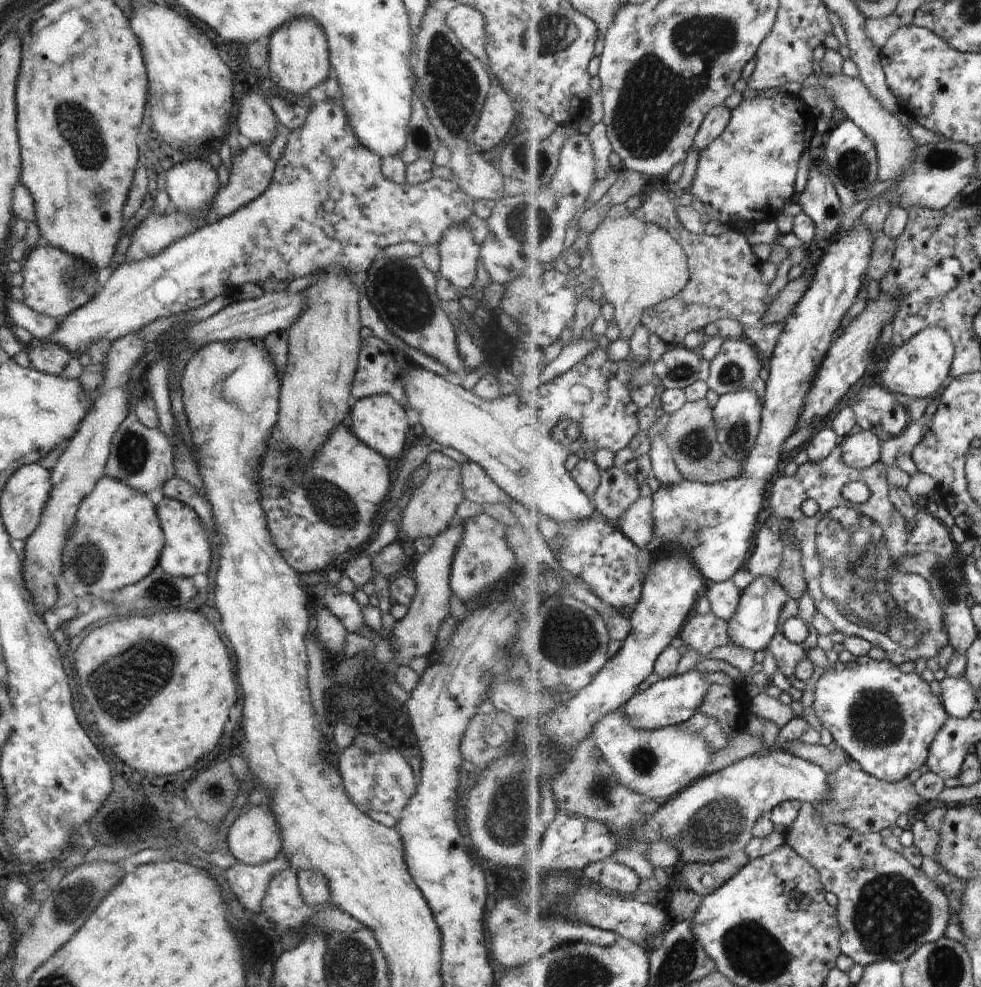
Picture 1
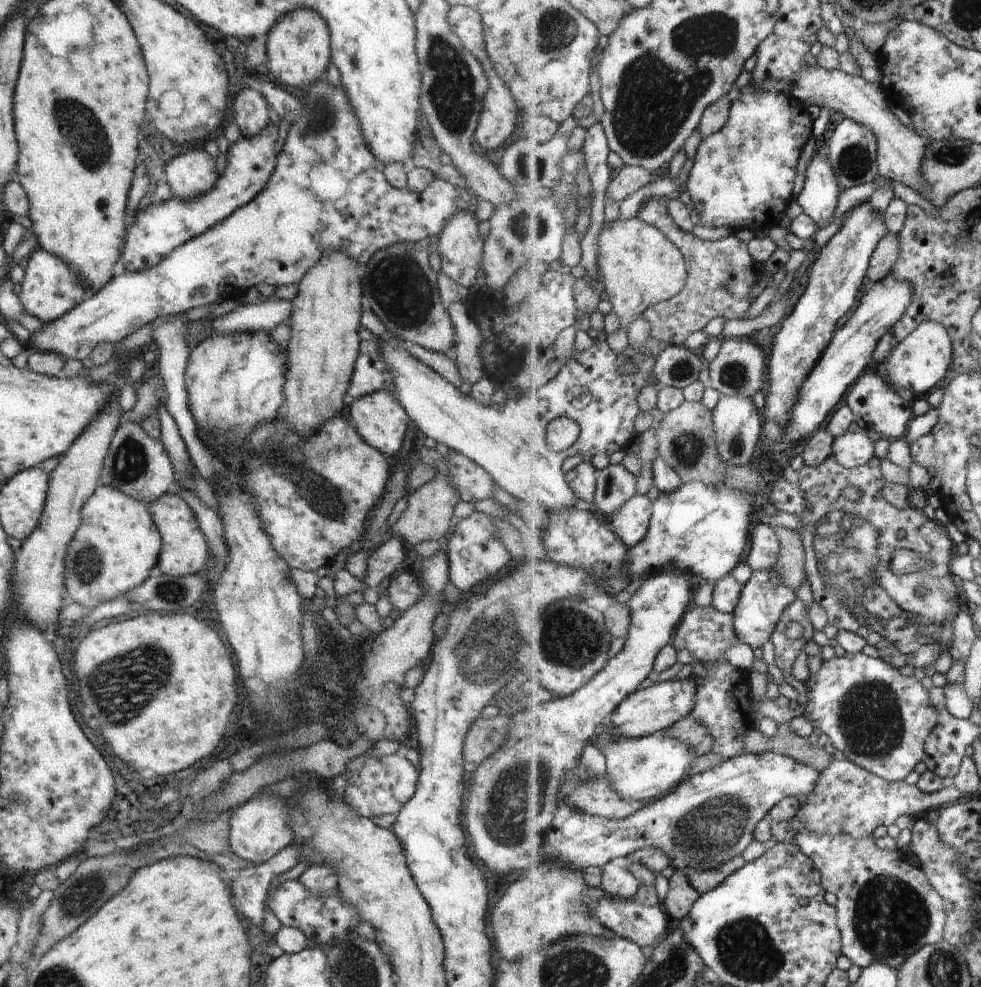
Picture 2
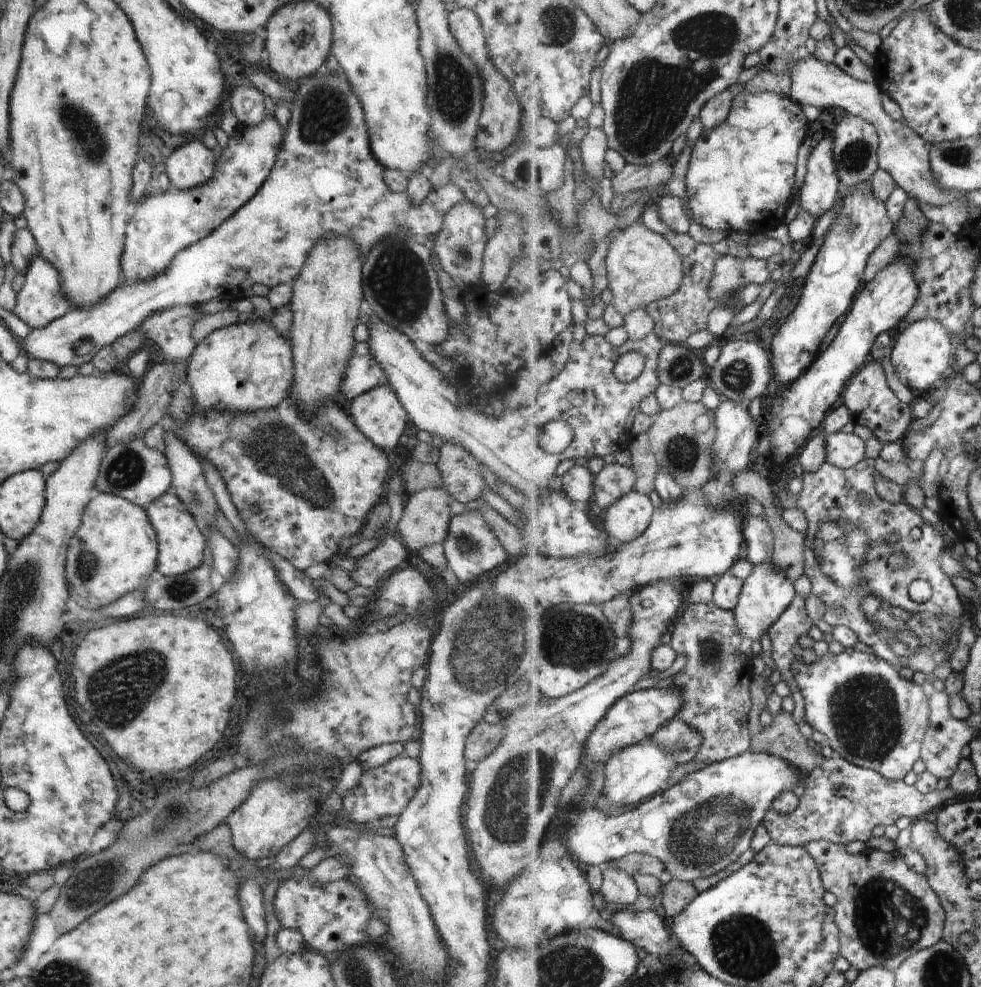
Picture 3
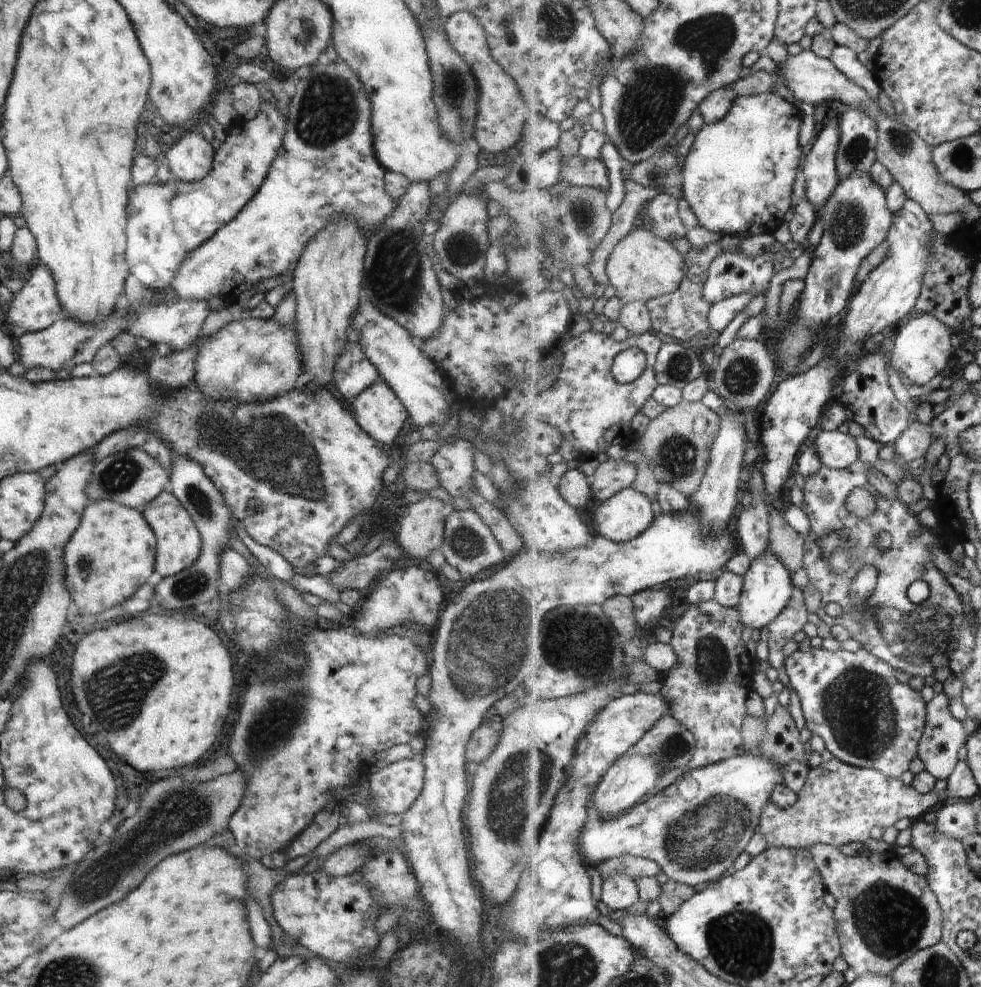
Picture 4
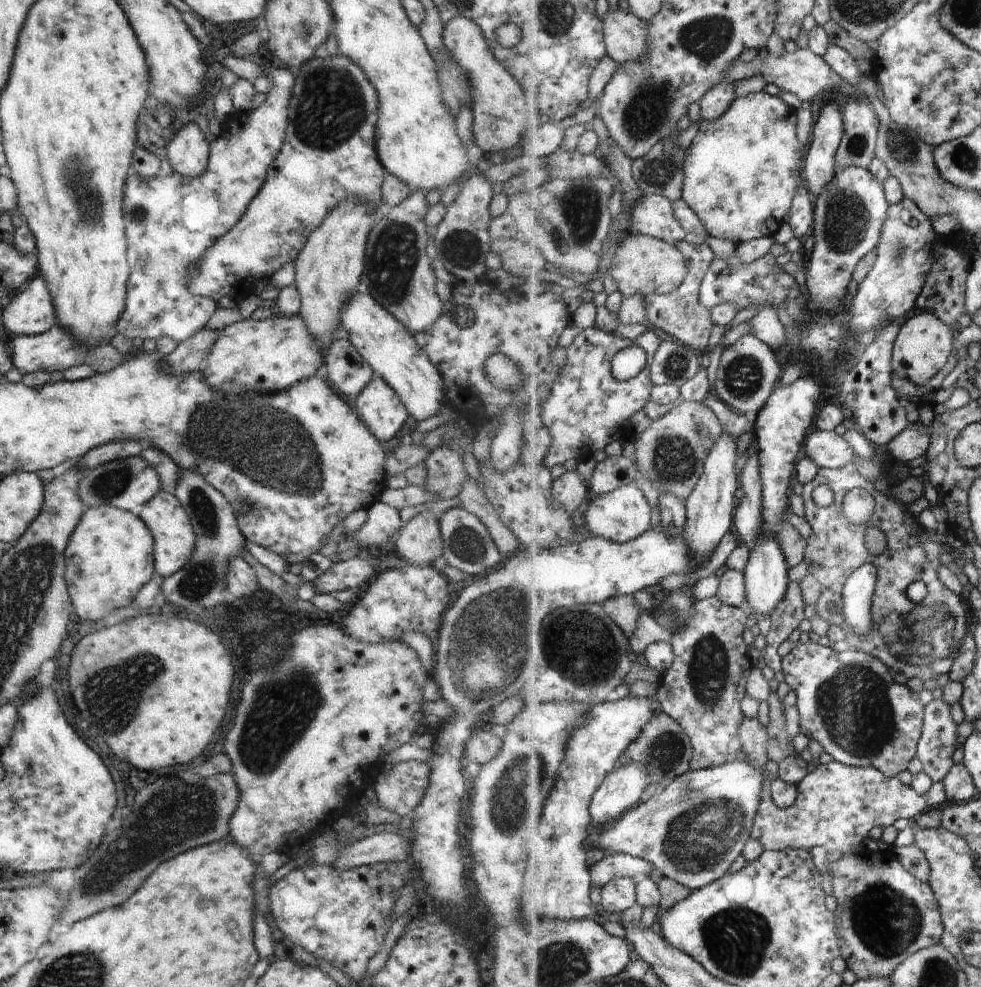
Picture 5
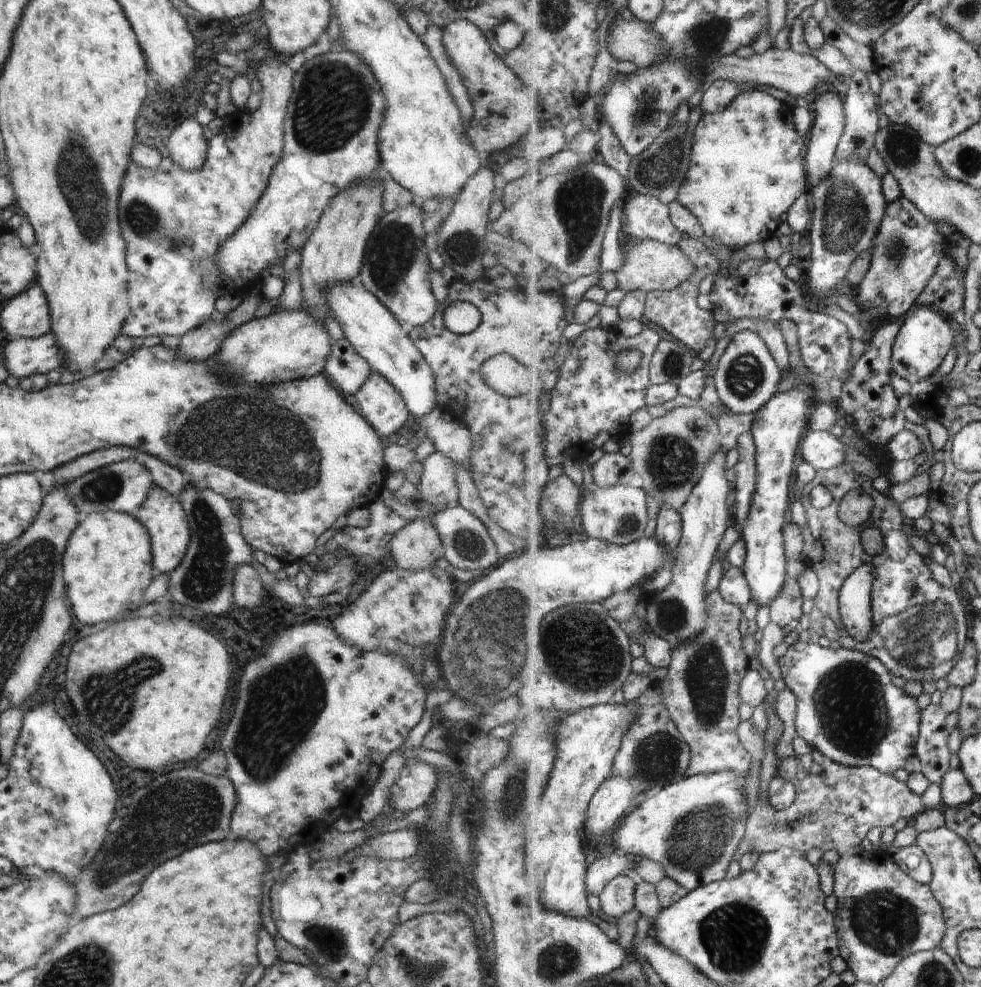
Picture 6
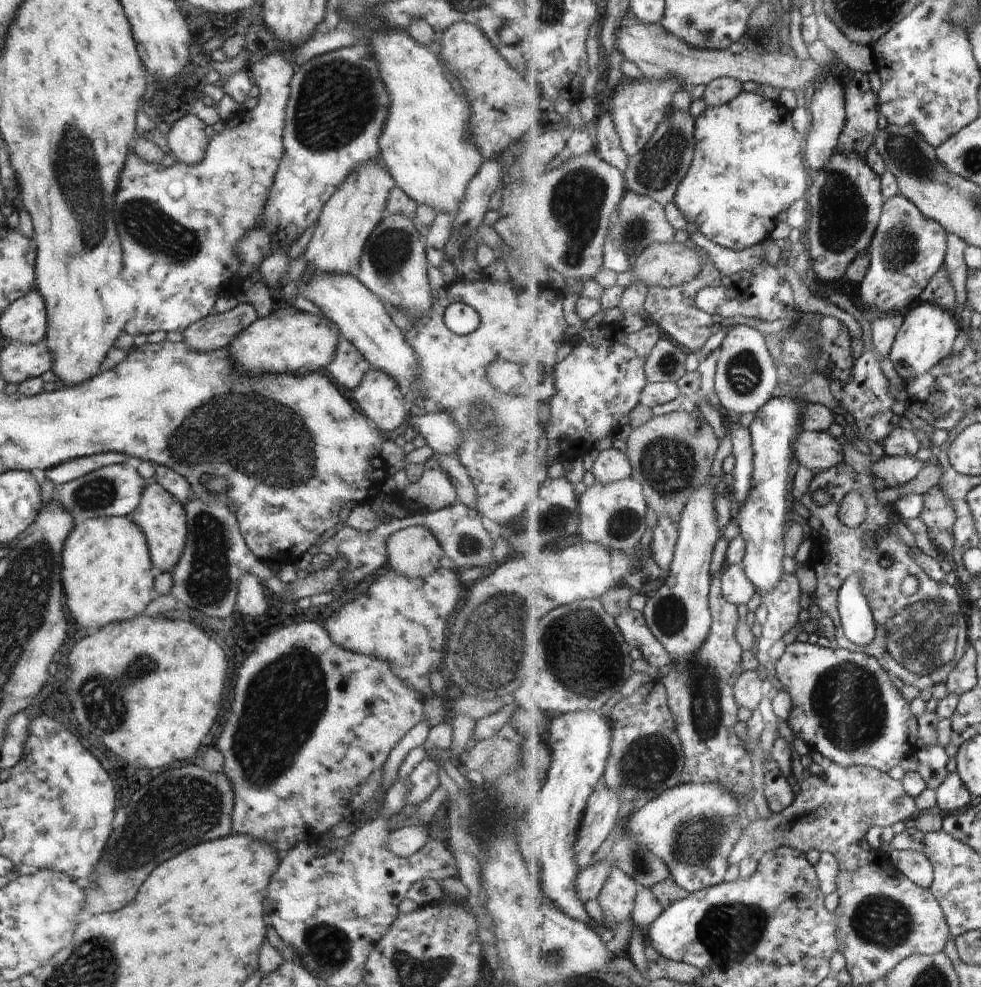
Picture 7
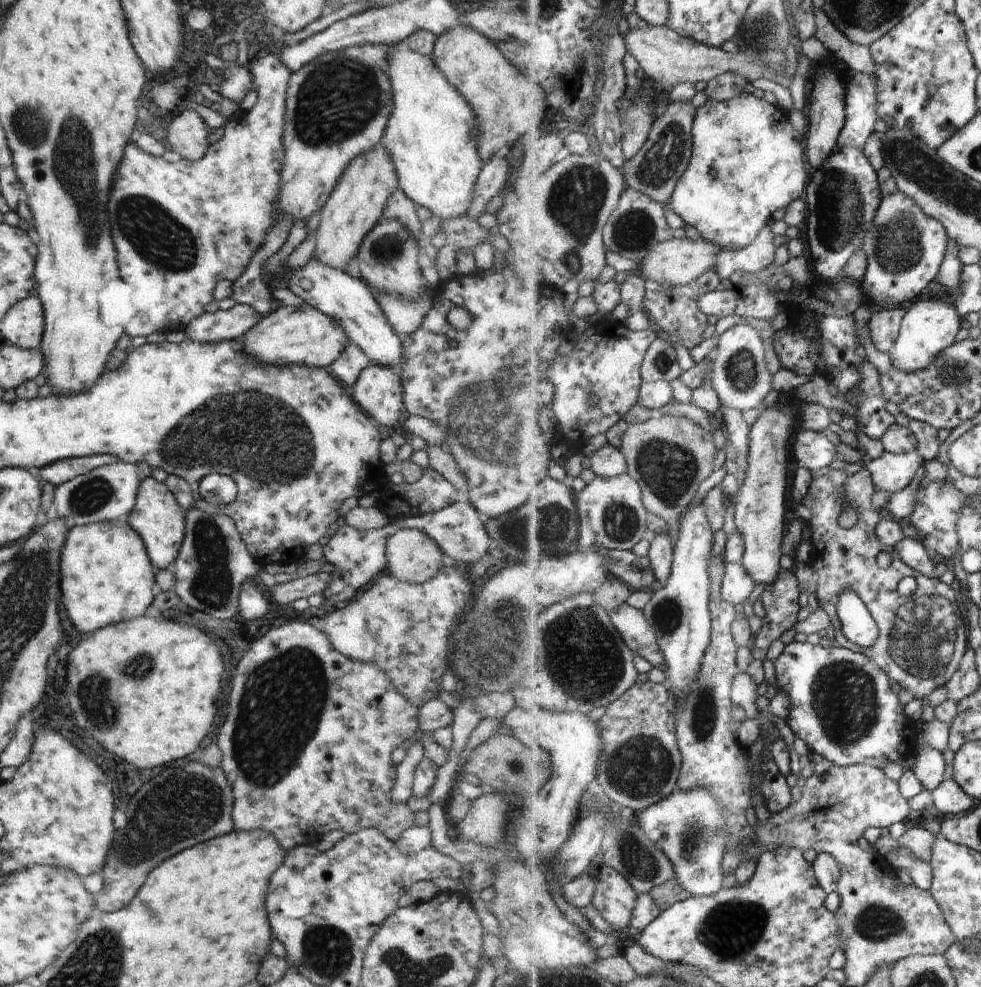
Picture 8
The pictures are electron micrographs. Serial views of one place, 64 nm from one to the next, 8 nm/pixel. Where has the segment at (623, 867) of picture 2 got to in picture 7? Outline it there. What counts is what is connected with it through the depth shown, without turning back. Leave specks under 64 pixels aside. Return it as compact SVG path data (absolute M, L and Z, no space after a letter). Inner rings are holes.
M616 867L598 898L605 921L628 922L633 918L637 896L644 887Z

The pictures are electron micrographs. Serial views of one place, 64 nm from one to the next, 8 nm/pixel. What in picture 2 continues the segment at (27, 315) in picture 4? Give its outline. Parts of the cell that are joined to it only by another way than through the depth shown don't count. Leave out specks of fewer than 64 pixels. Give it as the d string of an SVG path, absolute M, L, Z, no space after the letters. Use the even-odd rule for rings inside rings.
M40 248L34 249L24 260L22 271L24 274L20 282L19 303L26 314L32 315L43 323L64 316L70 309L86 300L91 292L83 286L77 275L62 259Z

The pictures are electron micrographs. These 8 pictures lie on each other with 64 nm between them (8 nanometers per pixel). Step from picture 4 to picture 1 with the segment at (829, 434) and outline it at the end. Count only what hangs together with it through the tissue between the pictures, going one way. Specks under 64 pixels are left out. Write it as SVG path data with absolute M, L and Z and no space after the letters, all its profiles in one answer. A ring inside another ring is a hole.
M861 431L842 439L844 460L855 469L868 469L882 461L883 441L874 431Z

